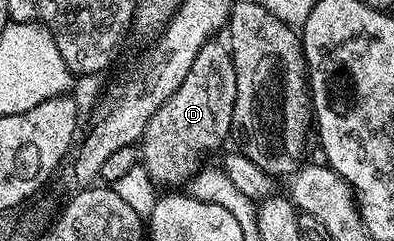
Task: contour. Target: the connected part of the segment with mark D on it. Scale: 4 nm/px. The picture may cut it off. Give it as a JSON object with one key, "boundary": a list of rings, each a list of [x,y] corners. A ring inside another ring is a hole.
{"boundary":[[[212,38],[205,42],[205,46],[201,46],[201,50],[197,50],[197,58],[193,58],[193,66],[189,70],[189,74],[185,74],[185,79],[181,81],[181,86],[177,86],[177,91],[173,93],[173,98],[169,98],[169,102],[165,102],[165,106],[161,106],[161,110],[157,110],[157,114],[153,114],[153,118],[149,118],[149,126],[145,126],[145,134],[141,141],[141,168],[144,168],[146,179],[154,180],[156,185],[163,184],[167,190],[175,190],[180,186],[178,184],[186,185],[188,181],[200,171],[201,163],[199,164],[199,155],[202,152],[215,152],[222,146],[226,140],[232,135],[231,123],[233,122],[233,106],[237,98],[237,78],[233,70],[233,62],[231,61],[231,54],[228,45],[222,39]]]}

